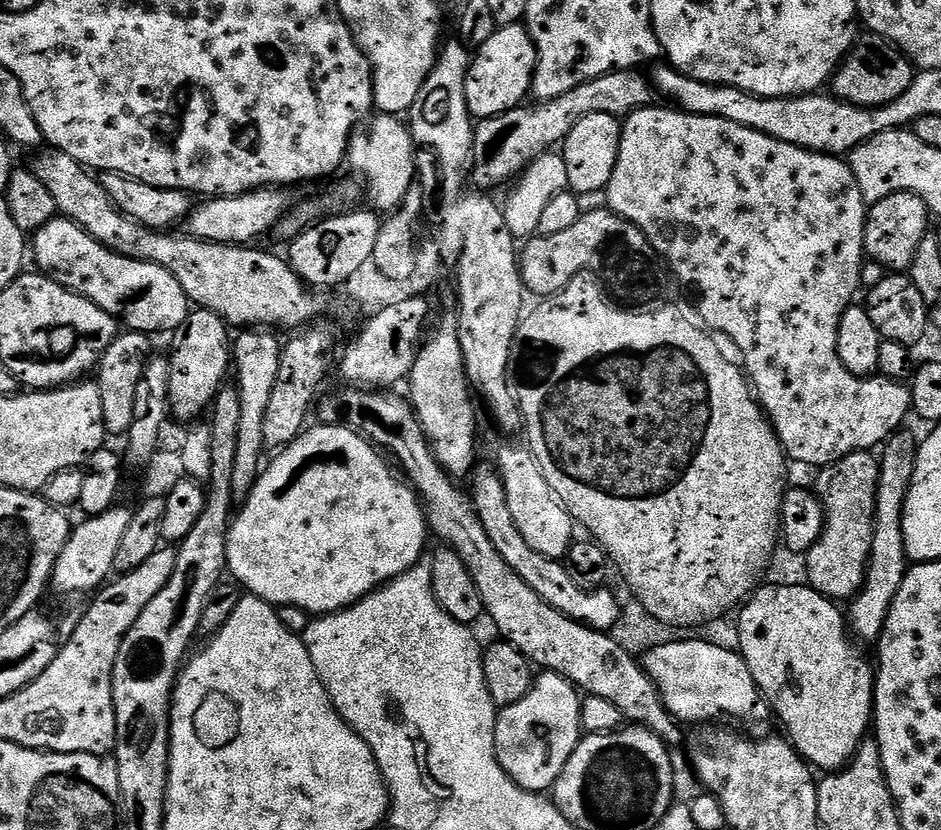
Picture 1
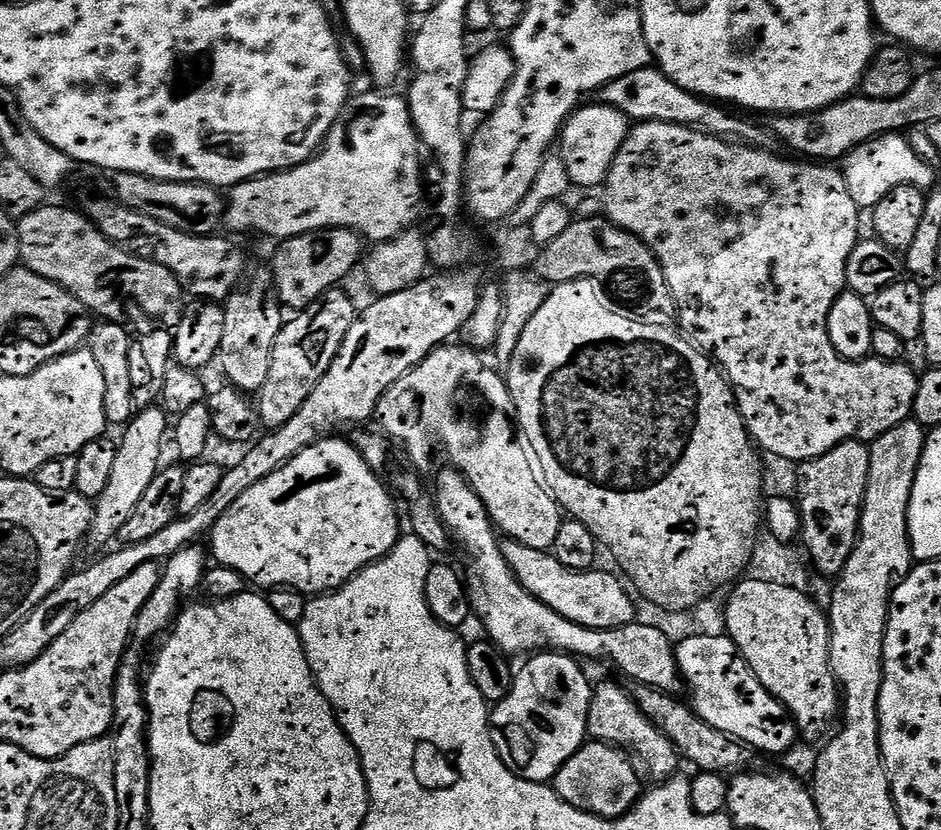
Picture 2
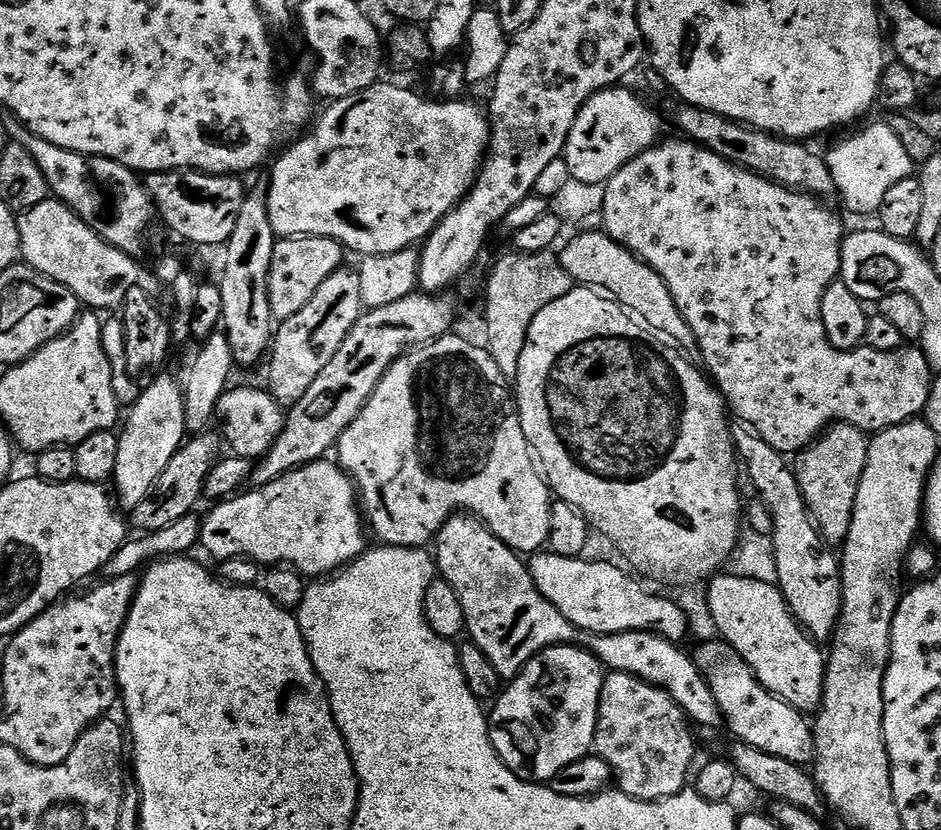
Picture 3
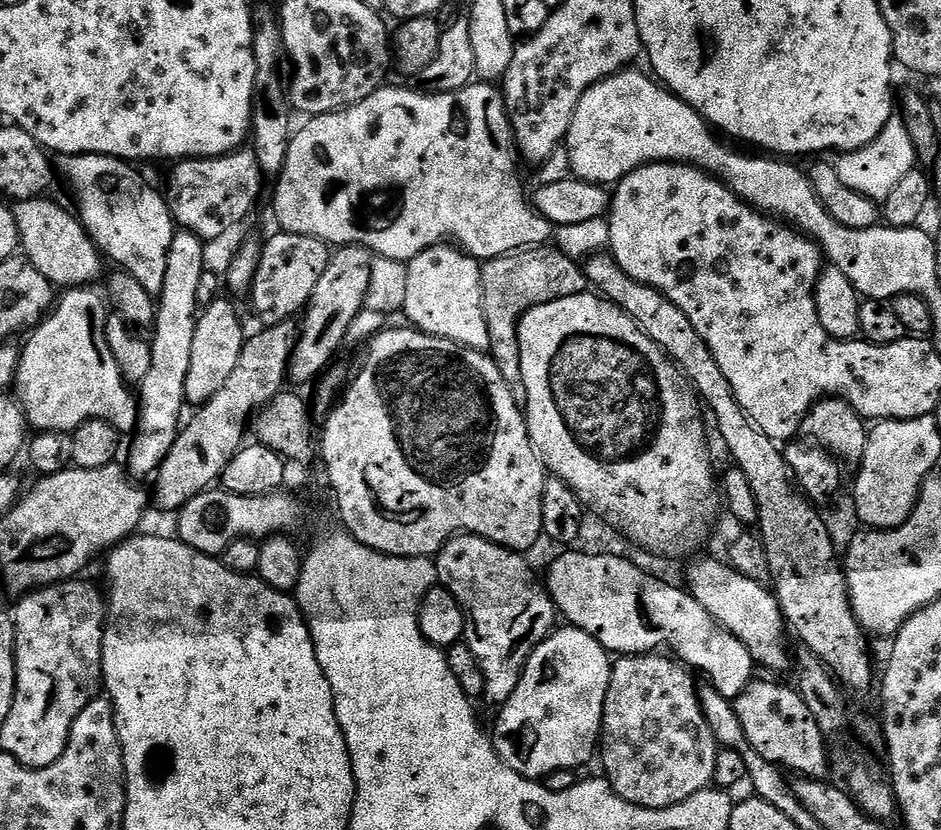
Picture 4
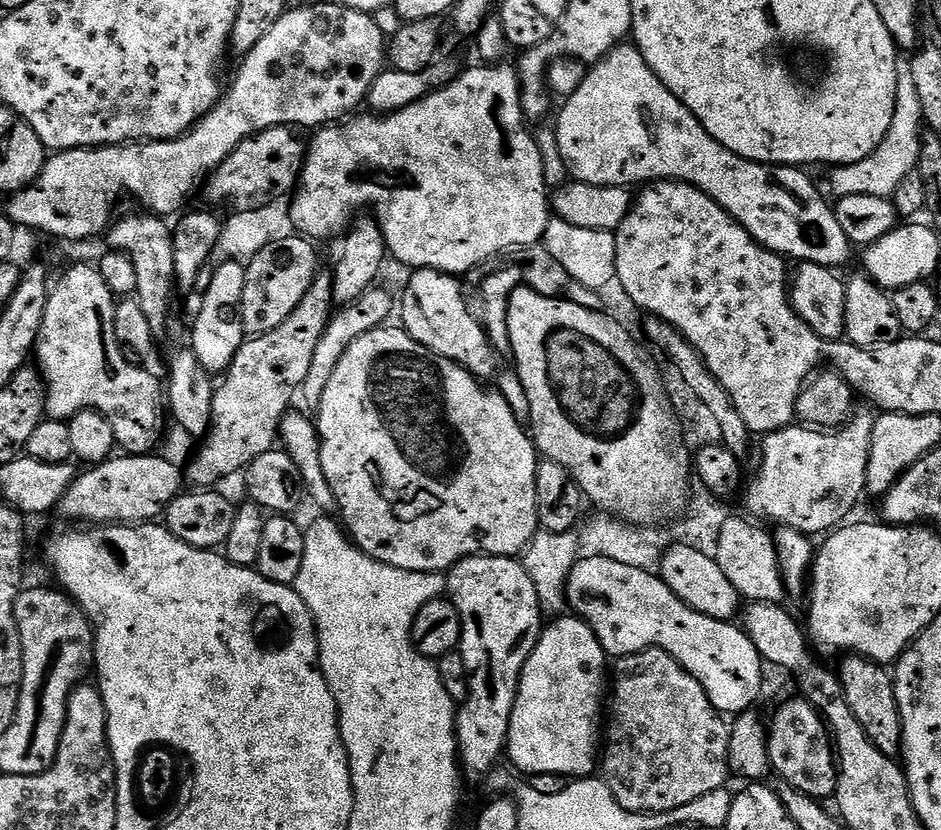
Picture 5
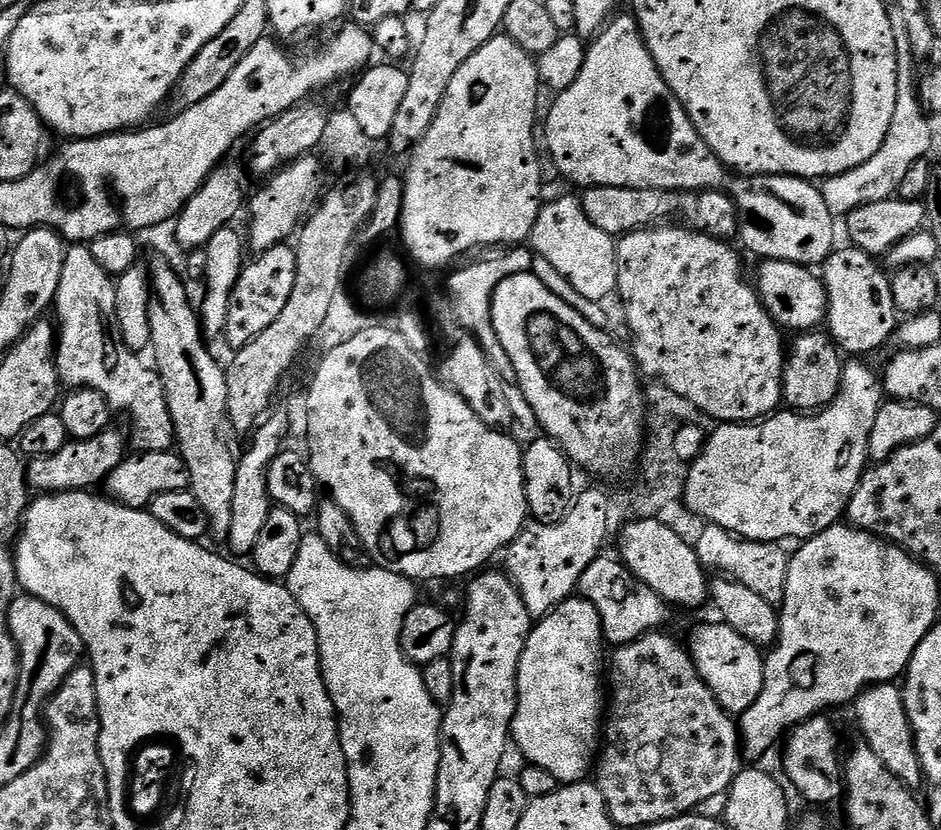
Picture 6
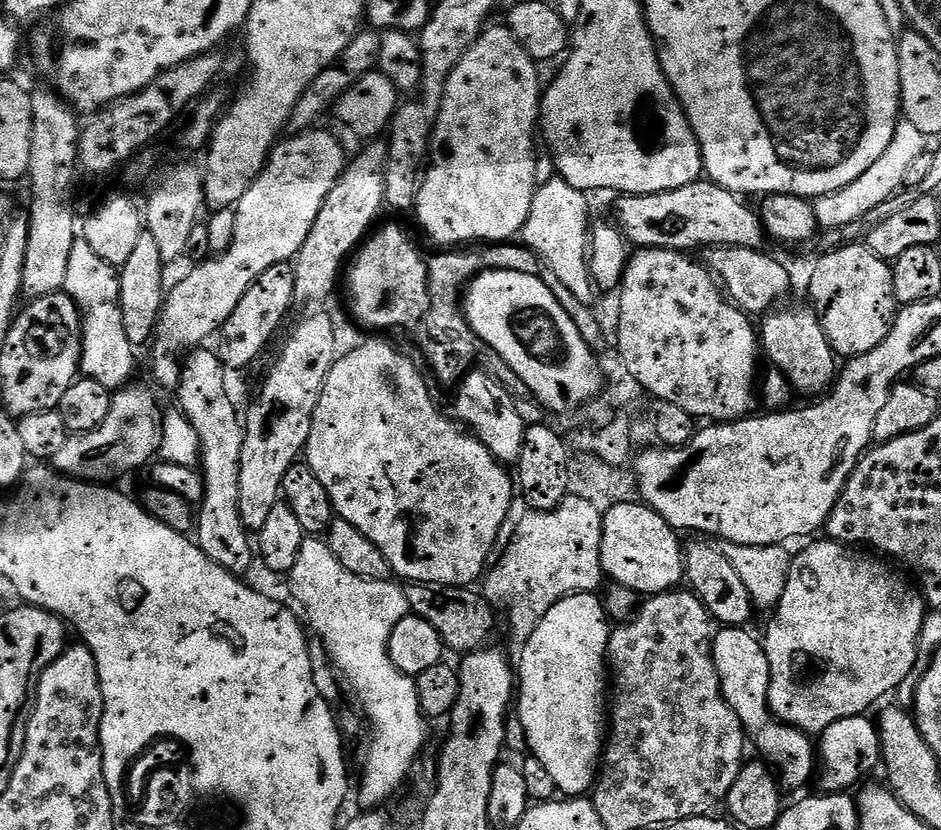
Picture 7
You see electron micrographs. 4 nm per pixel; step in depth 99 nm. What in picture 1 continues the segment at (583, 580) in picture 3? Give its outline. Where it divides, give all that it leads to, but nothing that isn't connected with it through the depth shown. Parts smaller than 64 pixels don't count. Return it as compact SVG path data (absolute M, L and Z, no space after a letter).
M492 466L480 469L477 467L471 473L471 480L470 495L478 518L482 522L482 530L486 530L486 538L490 538L490 542L494 542L494 550L498 550L498 554L502 554L506 566L510 566L510 570L514 570L514 574L518 574L518 578L522 578L522 582L526 582L526 586L530 586L530 590L534 590L534 594L538 594L538 598L542 598L550 606L554 606L554 610L566 614L571 620L579 620L590 628L611 629L618 620L618 604L616 608L615 596L607 592L607 587L604 586L595 590L578 586L578 582L573 582L570 574L566 574L561 561L546 558L529 546L526 538L522 538L518 526L514 526L514 518L510 514L510 508L506 502L504 484L500 481L497 469Z

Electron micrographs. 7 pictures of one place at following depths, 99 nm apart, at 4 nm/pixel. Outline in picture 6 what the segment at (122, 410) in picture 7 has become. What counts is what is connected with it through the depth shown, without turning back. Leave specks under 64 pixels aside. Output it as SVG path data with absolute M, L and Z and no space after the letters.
M110 426L102 434L89 440L69 439L68 444L58 450L58 454L38 456L27 461L29 489L40 494L95 489L95 484L103 485L111 472L124 461L124 444L126 448L125 433L123 436L116 426Z

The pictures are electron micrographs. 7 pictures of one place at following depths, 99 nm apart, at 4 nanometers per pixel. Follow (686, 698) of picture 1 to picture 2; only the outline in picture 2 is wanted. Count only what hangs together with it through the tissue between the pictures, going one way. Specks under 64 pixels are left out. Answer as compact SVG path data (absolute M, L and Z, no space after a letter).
M722 635L718 637L698 636L688 638L675 645L676 661L680 666L683 683L686 685L686 692L690 697L692 709L699 714L702 722L710 722L714 730L722 730L742 742L746 742L757 753L769 752L776 756L779 752L788 752L798 741L796 731L796 722L791 714L784 708L778 698L774 698L762 686L762 682L754 674L754 670L746 662L744 655L738 650L736 643L729 636Z

